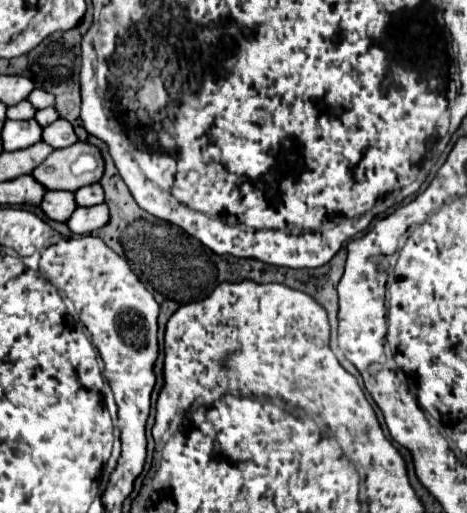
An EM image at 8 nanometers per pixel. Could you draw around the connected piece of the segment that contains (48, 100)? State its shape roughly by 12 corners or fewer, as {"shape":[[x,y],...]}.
{"shape":[[41,88],[29,94],[35,108],[47,108],[55,104],[55,96]]}

